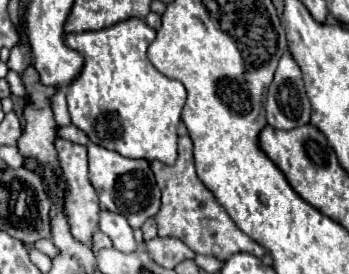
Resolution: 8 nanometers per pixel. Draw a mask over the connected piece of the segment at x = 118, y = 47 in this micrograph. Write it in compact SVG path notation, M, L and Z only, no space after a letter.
M128 18L94 32L66 34L66 46L84 56L84 68L64 92L72 124L84 130L90 142L126 158L174 164L176 128L186 102L186 90L178 80L166 78L150 64L146 48L154 38L156 32L140 18Z

